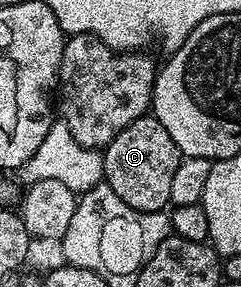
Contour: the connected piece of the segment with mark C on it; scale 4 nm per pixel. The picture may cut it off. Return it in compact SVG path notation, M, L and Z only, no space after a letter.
M146 115L123 127L123 131L119 131L119 135L105 146L103 156L104 184L109 185L127 207L135 207L135 211L144 213L159 213L170 204L171 183L182 156L175 147L175 139L167 135L167 127L163 127L157 117Z

